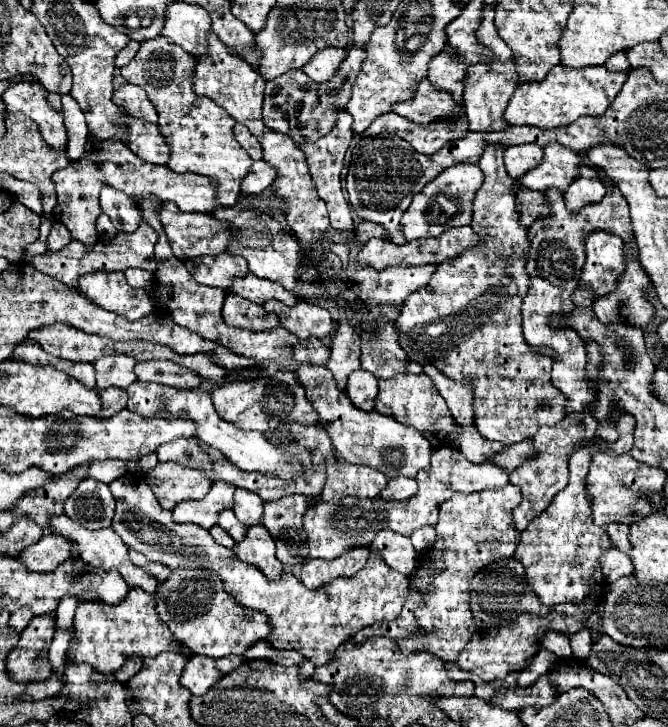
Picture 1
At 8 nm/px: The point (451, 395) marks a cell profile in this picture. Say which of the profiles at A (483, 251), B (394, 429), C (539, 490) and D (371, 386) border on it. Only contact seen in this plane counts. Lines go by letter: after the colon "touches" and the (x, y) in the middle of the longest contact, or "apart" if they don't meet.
A: touches (456, 382)
B: apart
C: apart
D: apart

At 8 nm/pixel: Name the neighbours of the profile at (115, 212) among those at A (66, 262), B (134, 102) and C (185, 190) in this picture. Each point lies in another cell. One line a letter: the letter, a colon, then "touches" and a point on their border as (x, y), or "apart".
A: touches (133, 231)
B: apart
C: touches (113, 188)

